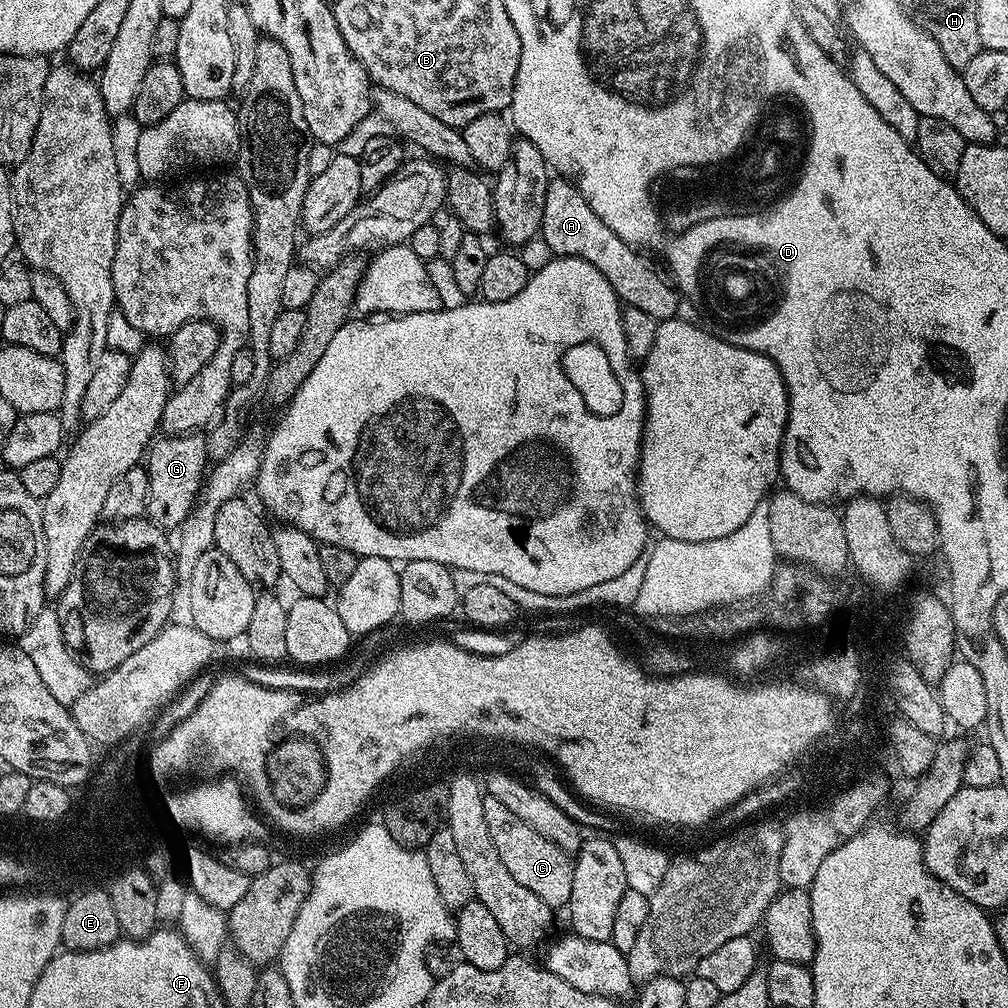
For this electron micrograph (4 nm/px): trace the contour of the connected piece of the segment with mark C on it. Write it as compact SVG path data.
M485 795L484 813L486 830L490 830L494 850L498 850L498 858L502 858L514 882L518 882L518 886L526 886L530 894L538 894L538 898L542 898L542 902L546 902L553 910L567 906L570 902L570 890L574 886L573 857L560 849L550 838L544 838L542 834L531 829L490 795Z

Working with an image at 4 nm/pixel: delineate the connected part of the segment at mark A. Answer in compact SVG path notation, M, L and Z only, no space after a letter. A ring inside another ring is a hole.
M552 178L546 190L546 206L542 206L542 222L540 236L556 256L573 256L590 262L610 282L614 294L620 299L621 305L638 306L645 314L650 314L657 322L671 320L675 317L682 296L667 279L663 280L646 261L641 253L631 244L622 242L602 218L582 198L579 188L572 181L563 178Z

